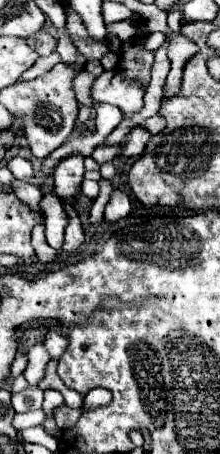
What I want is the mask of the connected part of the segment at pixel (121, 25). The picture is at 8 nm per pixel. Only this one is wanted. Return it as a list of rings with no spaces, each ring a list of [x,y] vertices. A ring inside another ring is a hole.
[[[130,19],[114,21],[114,23],[106,23],[106,31],[108,31],[108,35],[118,37],[120,43],[126,43],[136,35],[136,25]]]

